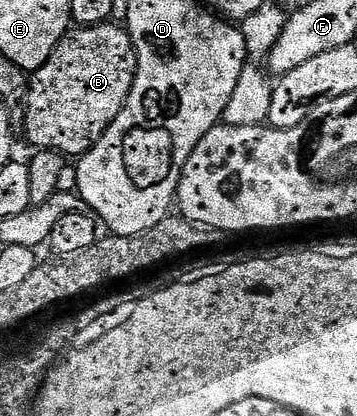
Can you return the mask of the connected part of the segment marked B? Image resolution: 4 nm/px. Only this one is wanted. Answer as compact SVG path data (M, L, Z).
M108 21L105 23L97 23L94 27L80 26L75 30L63 36L62 41L56 45L53 54L47 58L47 64L30 76L25 106L22 108L22 111L24 110L23 127L27 130L27 139L32 143L33 148L58 152L64 157L70 157L70 155L82 157L90 151L92 145L107 131L108 125L115 120L117 113L121 113L121 109L129 97L131 86L135 80L135 46L131 43L131 37L127 33L126 26L119 24L118 27L115 21Z

